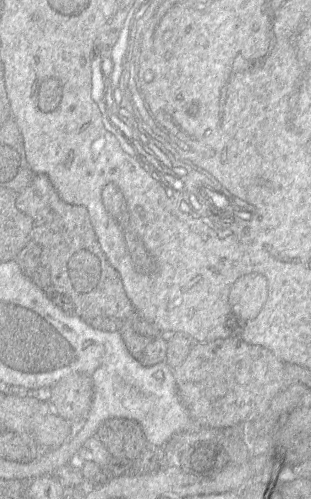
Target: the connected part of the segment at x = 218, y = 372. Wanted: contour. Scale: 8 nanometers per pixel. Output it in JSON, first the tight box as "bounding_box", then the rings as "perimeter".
{"bounding_box":[173,337,292,428],"perimeter":[[[238,337],[193,343],[183,363],[173,369],[179,397],[191,418],[202,427],[232,428],[261,417],[272,399],[292,382],[285,363],[271,351]]]}

